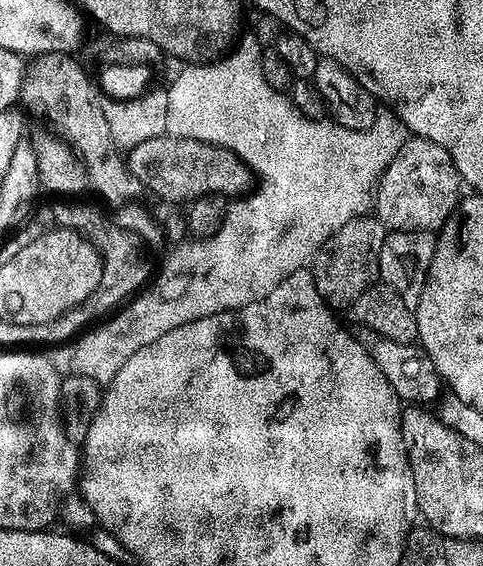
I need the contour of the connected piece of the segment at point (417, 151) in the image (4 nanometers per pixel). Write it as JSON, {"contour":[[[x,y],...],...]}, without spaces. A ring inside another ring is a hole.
{"contour":[[[411,136],[405,145],[396,153],[396,157],[386,172],[382,174],[380,195],[386,198],[386,203],[402,219],[407,219],[410,225],[434,225],[430,223],[445,224],[446,220],[458,210],[462,191],[462,179],[458,176],[459,164],[456,162],[450,149],[445,144],[435,141],[428,136]]]}

